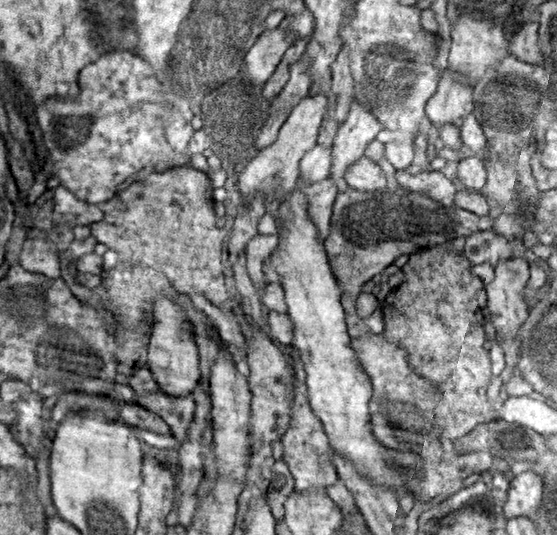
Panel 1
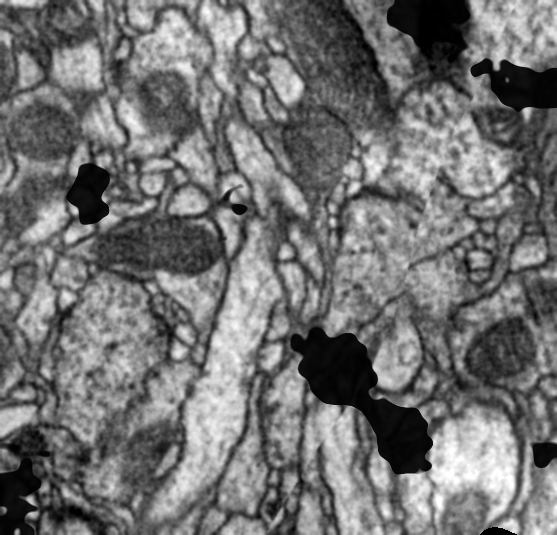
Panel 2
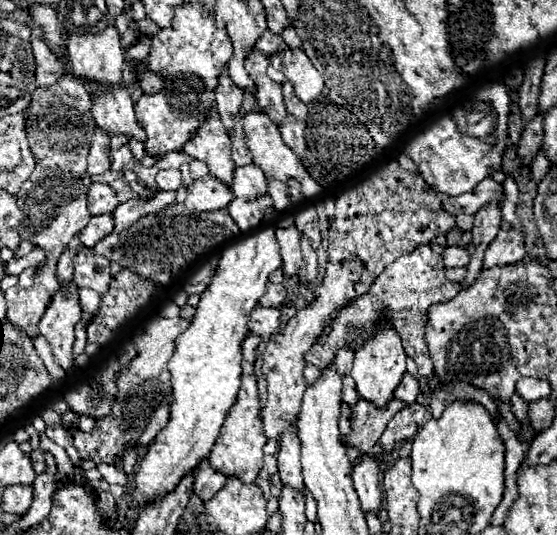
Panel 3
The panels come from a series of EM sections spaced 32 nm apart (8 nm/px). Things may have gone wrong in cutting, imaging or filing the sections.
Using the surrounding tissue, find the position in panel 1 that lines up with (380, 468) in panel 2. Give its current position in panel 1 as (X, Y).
(188, 474)

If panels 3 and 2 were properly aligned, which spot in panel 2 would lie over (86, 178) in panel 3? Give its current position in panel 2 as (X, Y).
(67, 181)

